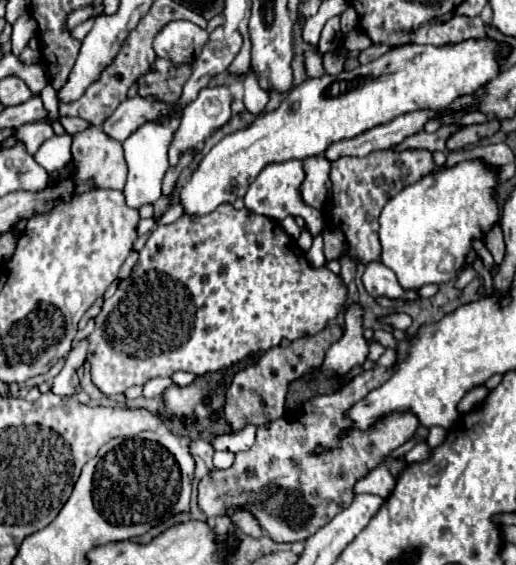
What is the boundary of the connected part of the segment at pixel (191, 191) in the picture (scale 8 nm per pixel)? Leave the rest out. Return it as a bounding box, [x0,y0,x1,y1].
[180,38,498,218]

